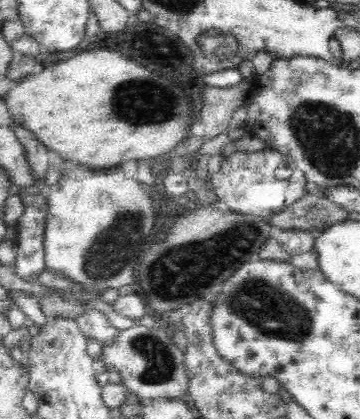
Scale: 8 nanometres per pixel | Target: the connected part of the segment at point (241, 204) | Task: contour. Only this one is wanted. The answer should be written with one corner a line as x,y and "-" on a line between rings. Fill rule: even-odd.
267,149
250,154
245,152
232,153
227,150
221,165
220,172
208,181
214,186
216,196
225,201
233,211
239,213
271,217
306,193
304,186
307,180
303,172
300,172
299,168
294,168
293,164
282,155
-
279,166
290,167
294,172
289,172
289,178
281,180
281,178
277,178
277,172
275,172

